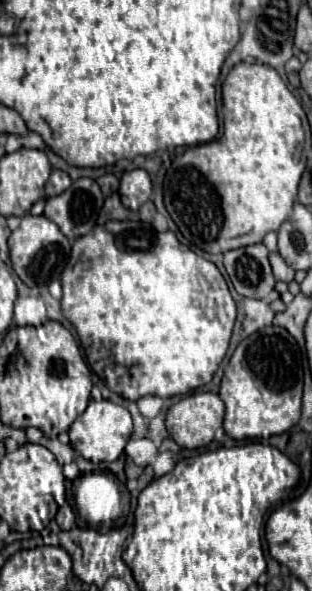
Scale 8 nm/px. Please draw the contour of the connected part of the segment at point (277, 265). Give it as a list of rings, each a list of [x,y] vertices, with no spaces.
[[[271,254],[271,266],[273,266],[273,274],[277,280],[291,282],[295,278],[295,270],[291,266],[287,266],[279,254]]]

